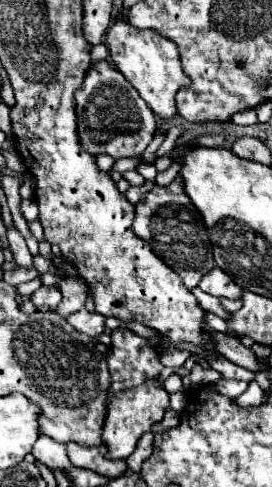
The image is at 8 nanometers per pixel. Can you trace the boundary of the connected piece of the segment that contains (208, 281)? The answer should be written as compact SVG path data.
M220 268L210 270L210 274L206 274L198 286L212 296L226 296L226 298L240 298L242 292L242 288Z

